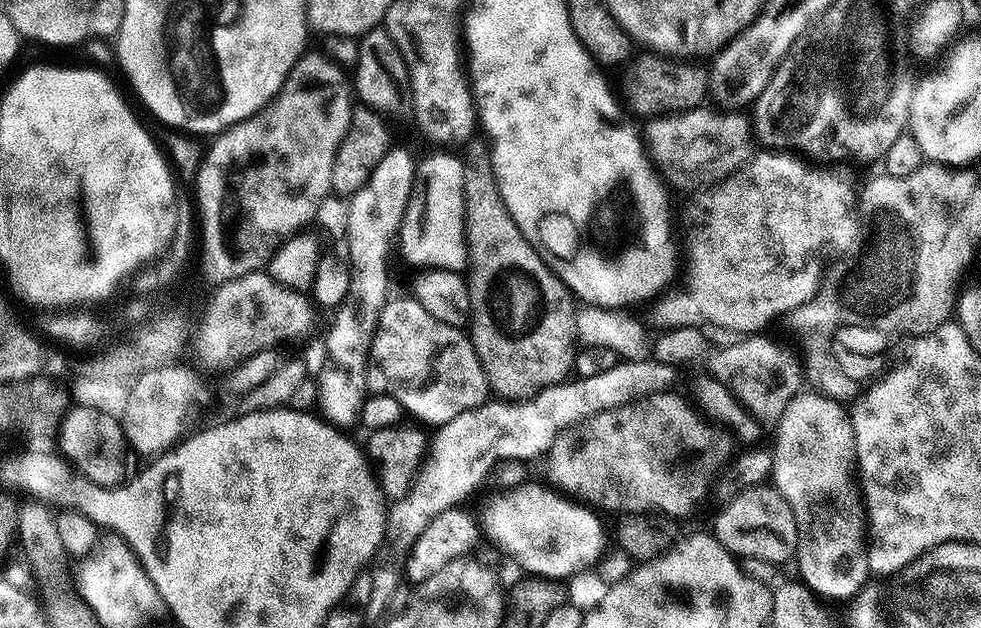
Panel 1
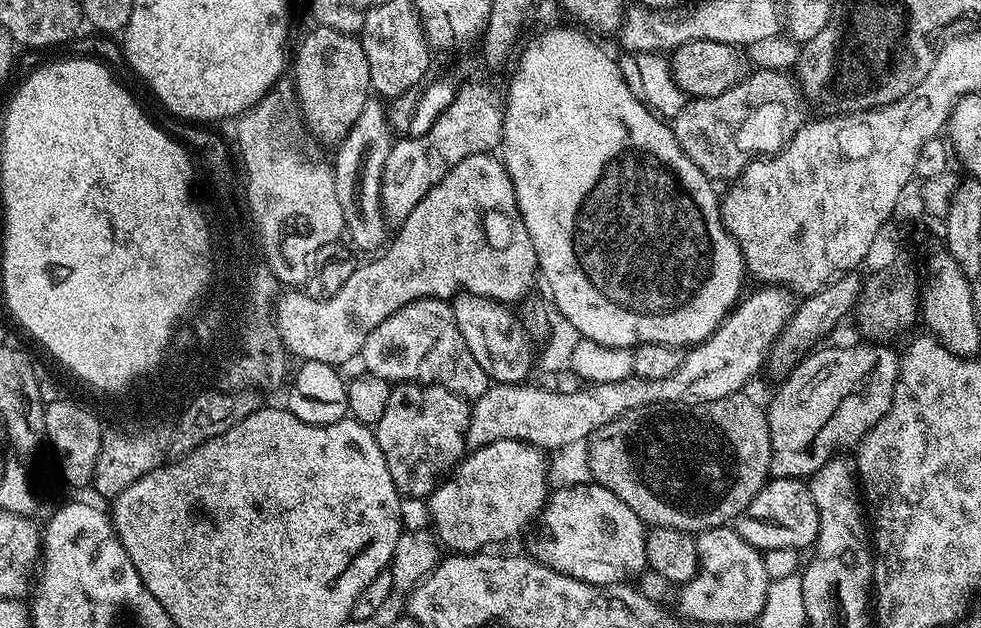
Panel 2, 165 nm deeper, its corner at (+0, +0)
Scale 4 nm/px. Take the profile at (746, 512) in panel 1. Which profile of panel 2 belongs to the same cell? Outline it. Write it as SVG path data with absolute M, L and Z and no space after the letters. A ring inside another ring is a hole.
M778 476L769 479L761 492L754 498L754 502L750 502L750 506L746 506L746 510L742 510L742 514L736 517L734 527L739 536L746 538L746 542L750 542L750 546L761 550L765 548L811 549L820 533L818 506L815 505L812 497L811 487L803 479L794 476Z

